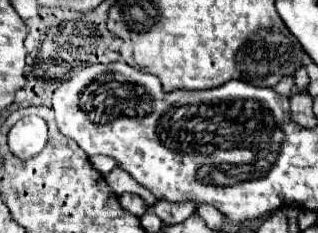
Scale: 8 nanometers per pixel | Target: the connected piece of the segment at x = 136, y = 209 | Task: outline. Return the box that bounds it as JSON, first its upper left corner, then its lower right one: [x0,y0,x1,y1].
[120,193,146,217]

